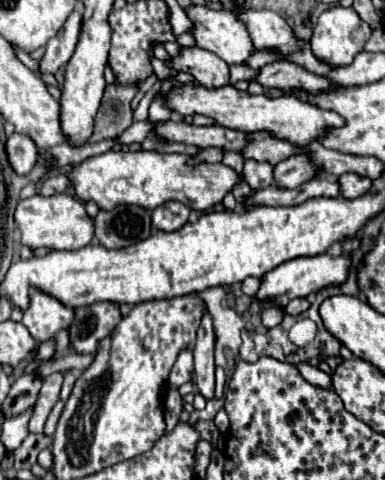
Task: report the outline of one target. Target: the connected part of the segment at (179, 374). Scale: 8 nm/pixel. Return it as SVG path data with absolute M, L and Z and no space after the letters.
M184 349L184 353L180 353L180 357L176 359L176 365L172 367L172 373L168 377L168 385L172 389L178 389L180 385L192 381L194 375L194 365L192 365L192 349Z

